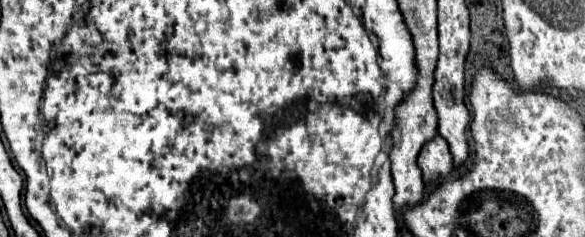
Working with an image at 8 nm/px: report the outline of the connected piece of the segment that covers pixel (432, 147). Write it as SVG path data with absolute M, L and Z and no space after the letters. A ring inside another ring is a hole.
M437 135L433 141L427 141L417 157L417 165L423 171L425 183L447 177L453 167L453 157L449 153L447 141L441 135Z

